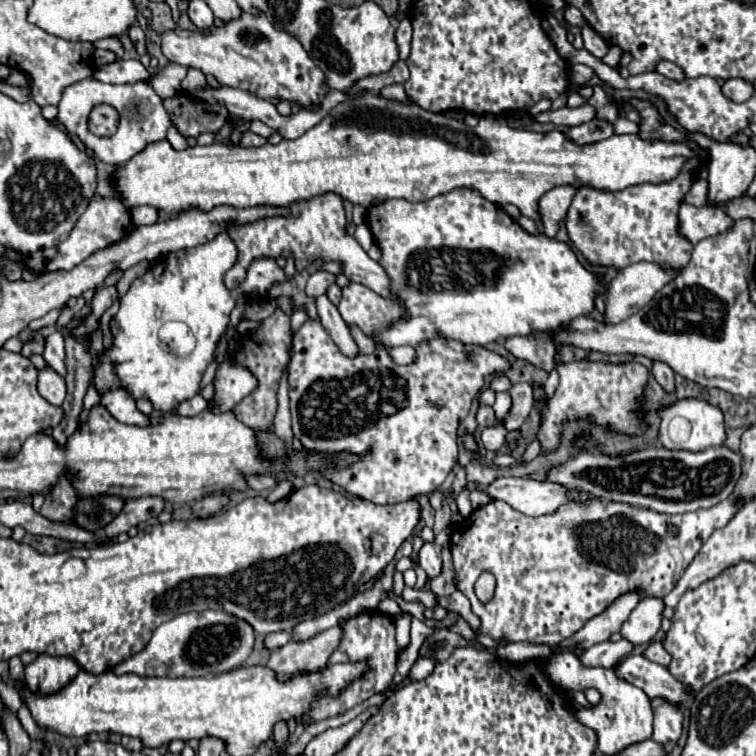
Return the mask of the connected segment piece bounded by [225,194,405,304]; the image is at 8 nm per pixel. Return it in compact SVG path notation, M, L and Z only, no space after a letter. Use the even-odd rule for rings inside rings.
M325 194L325 196L317 196L317 200L291 204L289 208L293 212L289 218L277 216L277 218L259 220L259 222L253 222L253 224L229 226L227 234L237 244L239 262L225 274L225 286L227 288L235 288L235 286L241 284L241 280L245 278L245 268L251 264L253 258L261 258L261 256L277 258L277 256L283 254L283 256L295 256L297 270L305 268L309 262L313 262L317 258L341 260L345 264L345 276L349 276L351 282L363 284L363 286L371 288L373 292L377 292L379 296L389 298L397 304L405 304L405 300L391 290L391 278L387 276L385 268L379 262L371 260L355 238L347 236L347 232L345 232L345 210L343 210L343 200L339 196Z

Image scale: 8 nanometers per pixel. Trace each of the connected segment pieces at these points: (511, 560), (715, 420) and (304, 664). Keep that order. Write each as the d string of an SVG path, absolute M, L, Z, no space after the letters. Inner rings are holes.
M729 496L727 500L723 500L721 504L713 506L713 508L707 508L707 510L697 510L697 512L685 512L685 514L659 514L659 512L653 512L653 510L645 510L645 508L633 508L629 504L619 504L619 502L605 502L605 500L597 500L597 504L589 504L589 508L581 508L579 504L567 504L565 508L557 510L555 514L547 514L547 516L537 516L537 518L531 518L531 516L525 516L521 514L519 510L511 508L507 502L501 502L501 500L491 500L487 506L483 508L477 508L473 510L451 534L451 554L453 554L453 568L455 568L455 578L457 578L457 588L461 588L467 598L471 600L471 608L473 612L481 618L481 628L479 632L483 634L489 634L491 638L495 640L501 640L505 638L507 642L517 642L517 640L523 640L523 642L543 642L543 644L559 644L563 640L567 640L569 636L573 636L575 632L579 632L587 620L591 620L593 616L601 614L617 596L629 592L629 590L641 590L645 596L667 596L673 586L677 584L677 580L681 578L681 572L685 572L685 568L691 564L693 556L699 552L701 544L703 544L703 538L707 540L711 536L713 530L717 528L723 528L731 518L733 514L737 512L741 504L733 504L733 496ZM481 572L491 572L495 578L497 578L497 588L495 588L495 596L483 604L479 602L479 598L475 596L473 592L473 584L475 580L481 576Z
M681 400L661 412L661 446L669 450L691 450L699 452L709 446L721 446L725 440L725 426L723 426L723 414L717 406L711 406L703 400ZM675 416L683 416L693 424L689 440L677 444L669 438L667 426Z
M329 628L313 640L307 642L289 642L275 652L267 662L267 668L281 672L281 676L289 676L289 672L305 672L305 668L321 668L321 664L329 662L329 656L339 648L343 638L343 628Z

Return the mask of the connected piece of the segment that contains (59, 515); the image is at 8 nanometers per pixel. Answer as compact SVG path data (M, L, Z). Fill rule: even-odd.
M61 474L57 484L45 496L45 502L41 506L41 514L45 518L49 518L49 520L73 522L75 502L77 502L77 492L73 488L73 482L71 482L71 478L67 474Z

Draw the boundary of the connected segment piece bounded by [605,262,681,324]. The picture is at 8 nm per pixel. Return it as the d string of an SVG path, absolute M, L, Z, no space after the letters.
M637 262L637 264L627 266L625 270L621 270L621 274L615 280L609 282L609 292L605 296L605 322L607 324L617 324L617 322L627 320L631 314L639 312L679 272L681 272L681 268L665 268L657 262Z

